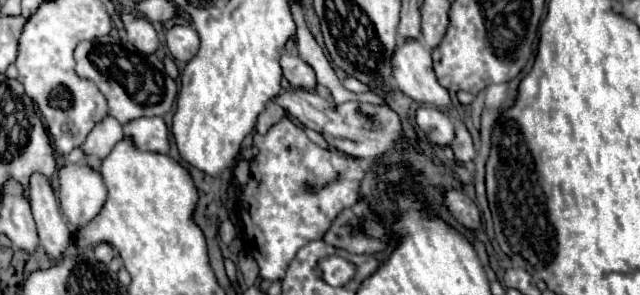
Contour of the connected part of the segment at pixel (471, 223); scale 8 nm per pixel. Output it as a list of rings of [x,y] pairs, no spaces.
[[[446,191],[444,201],[460,225],[470,227],[470,229],[480,227],[480,211],[474,205],[474,201],[470,197],[466,197],[462,191]]]

